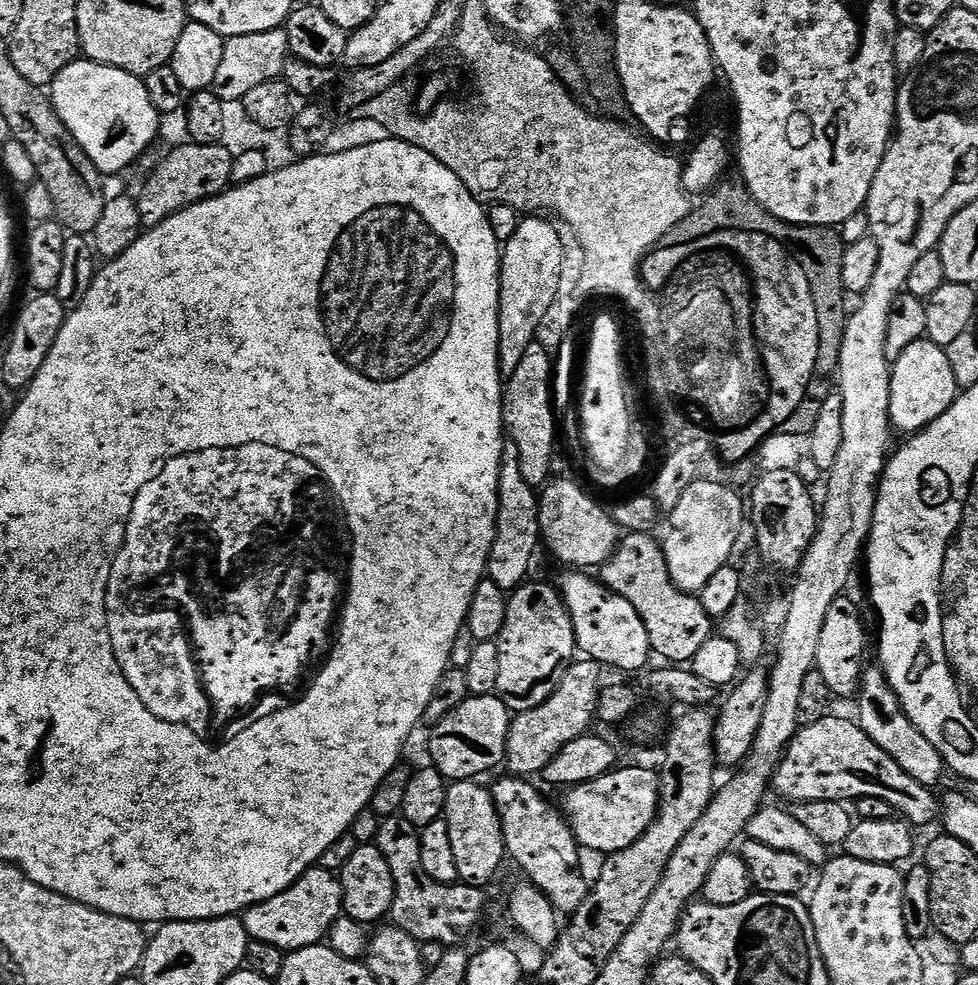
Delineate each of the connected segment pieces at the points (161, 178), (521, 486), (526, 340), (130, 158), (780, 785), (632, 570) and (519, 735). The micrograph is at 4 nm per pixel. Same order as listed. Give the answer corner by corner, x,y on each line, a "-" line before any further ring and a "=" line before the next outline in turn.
183,142
152,173
144,184
136,205
140,211
140,222
145,229
166,222
175,212
186,210
211,196
228,191
232,184
233,149
224,148
223,143
198,144
=
509,439
504,441
502,466
498,478
498,518
496,519
496,537
488,559
487,579
505,590
515,590
529,579
528,571
532,568
532,559
536,556
536,547
541,547
540,501
537,489
522,478
518,463
518,446
=
544,218
521,219
514,238
510,238
502,248
498,358
500,359
500,375
504,378
512,376
514,370
518,370
518,362
522,362
522,354
526,354
526,350
534,343
539,323
542,322
550,306
557,301
558,293
561,291
560,271
564,268
564,248
556,244
555,226
540,219
=
78,58
50,86
52,105
58,110
58,118
66,122
66,130
74,134
78,146
86,150
90,162
102,174
108,172
124,172
152,143
156,140
156,135
160,132
162,117
154,110
150,103
150,94
146,94
146,86
143,79
126,70
118,70
114,66
105,64
95,64
93,60
=
829,714
823,716
818,722
803,725
797,731
796,737
788,743
788,749
780,764
776,767
776,773
772,777
771,787
776,788
780,796
785,796
788,802
801,800
839,800
841,802
855,802
860,798
882,798
882,802
890,802
893,813
899,814
913,826
928,824
932,819
939,817
942,812
942,804
935,796
937,793
930,788
924,788
922,782
910,778
882,746
873,742
864,731
860,729
855,719
843,720
840,716
=
630,532
621,535
614,554
599,569
598,579
614,590
614,594
626,598
634,610
638,610
638,618
642,618
642,626
646,626
653,653
657,657
660,655
664,659
661,661
669,665
687,665
694,654
706,646
708,637
713,635
713,617
702,610
699,595
683,592
676,587
670,578
663,543
653,533
=
587,658
575,661
570,670
563,676
558,690
533,710
517,713
511,724
507,736
507,754
505,765
511,775
530,778
543,773
550,759
574,738
585,735
588,724
595,719
597,702
604,689
602,676
605,667
596,660

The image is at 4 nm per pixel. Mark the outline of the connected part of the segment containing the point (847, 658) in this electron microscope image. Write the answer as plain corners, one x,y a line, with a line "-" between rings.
845,594
834,598
830,610
826,610
826,622
822,625
822,635
818,641
815,671
822,674
826,686
830,686
837,701
848,700
857,695
862,687
862,677
866,667
864,655
868,652
868,636
864,633
864,616
860,608

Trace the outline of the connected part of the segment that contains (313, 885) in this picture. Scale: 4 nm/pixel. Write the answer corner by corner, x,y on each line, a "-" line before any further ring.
317,866
302,874
302,878
298,878
294,886
282,890
282,894
274,894
274,898
250,906
242,919
249,941
270,942
270,946
278,946
287,954
321,943
342,915
343,906
339,875

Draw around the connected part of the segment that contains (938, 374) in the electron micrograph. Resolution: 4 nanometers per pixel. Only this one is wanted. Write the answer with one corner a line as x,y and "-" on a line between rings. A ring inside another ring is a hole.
925,338
906,346
898,362
891,365
890,420
897,433
915,434
938,419
956,400
958,389
950,370
947,351

